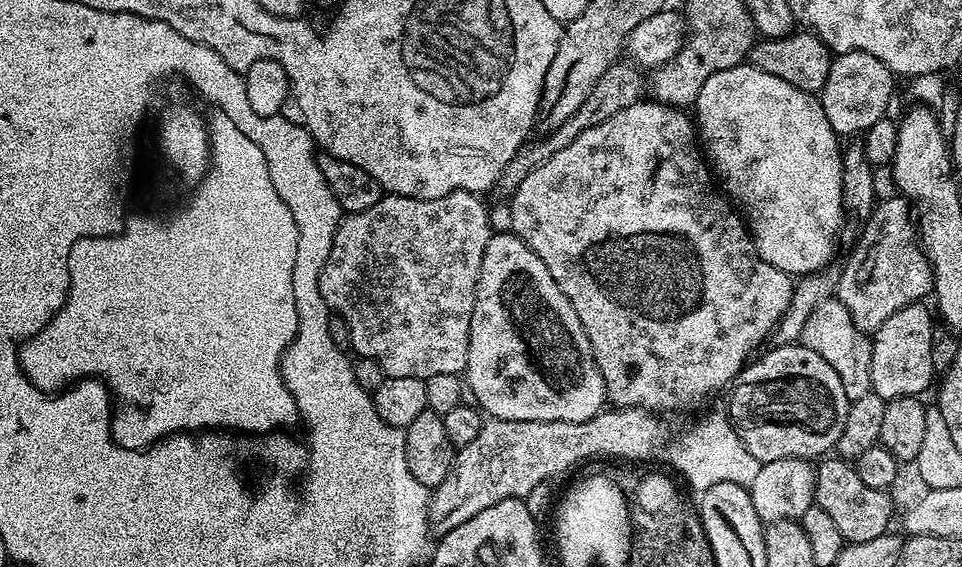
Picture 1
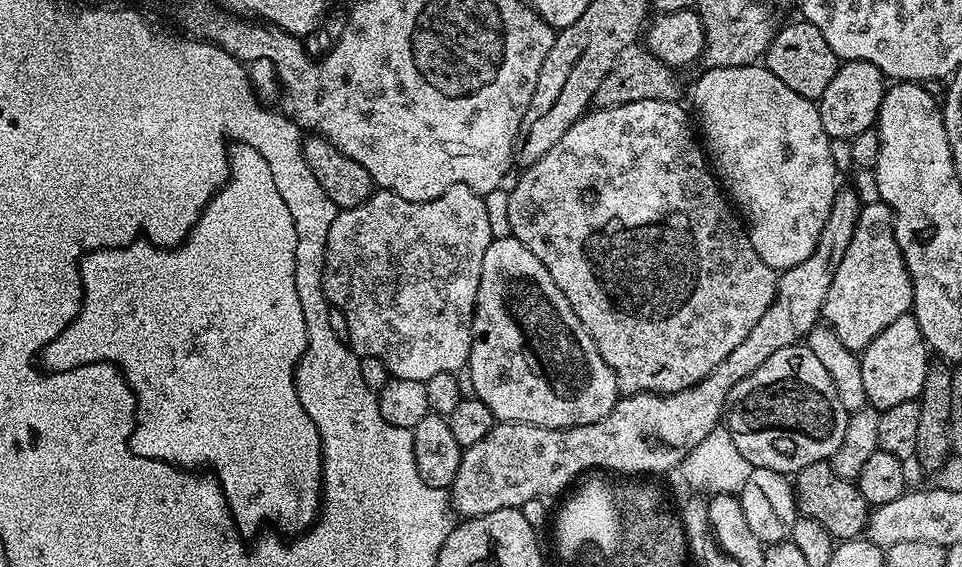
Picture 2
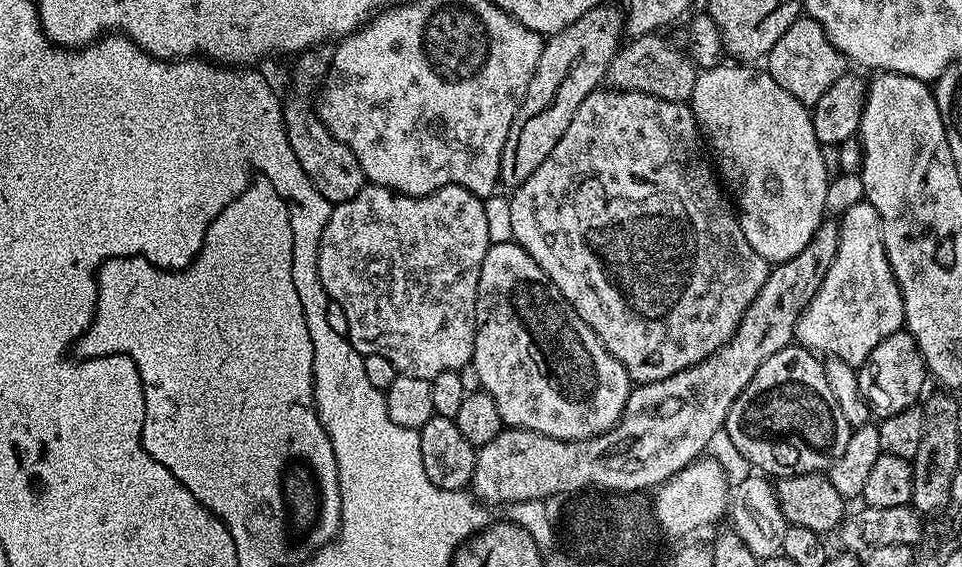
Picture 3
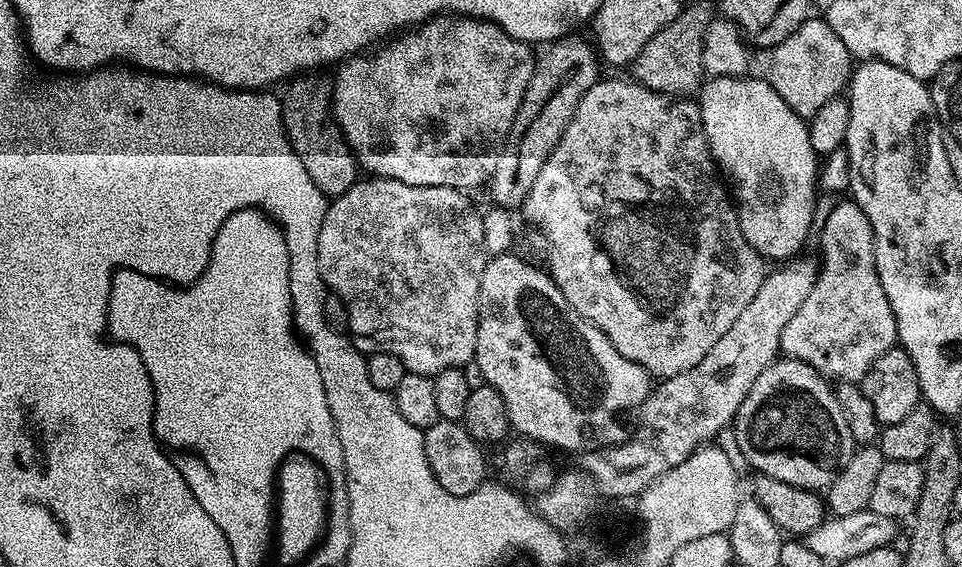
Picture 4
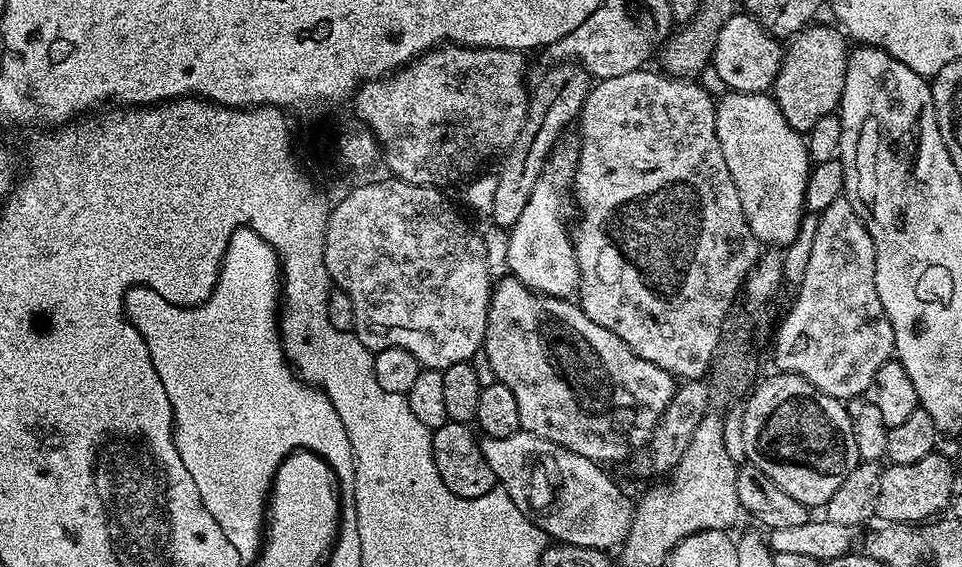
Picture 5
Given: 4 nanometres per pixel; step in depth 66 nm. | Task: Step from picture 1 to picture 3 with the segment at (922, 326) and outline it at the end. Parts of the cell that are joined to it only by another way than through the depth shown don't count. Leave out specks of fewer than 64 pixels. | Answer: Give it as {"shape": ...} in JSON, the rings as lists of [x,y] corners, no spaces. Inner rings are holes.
{"shape":[[[906,330],[890,334],[890,338],[882,338],[882,342],[878,342],[874,350],[870,350],[870,358],[859,365],[856,377],[862,398],[866,398],[868,403],[868,411],[876,418],[902,414],[902,410],[913,407],[926,392],[924,359],[914,338]]]}

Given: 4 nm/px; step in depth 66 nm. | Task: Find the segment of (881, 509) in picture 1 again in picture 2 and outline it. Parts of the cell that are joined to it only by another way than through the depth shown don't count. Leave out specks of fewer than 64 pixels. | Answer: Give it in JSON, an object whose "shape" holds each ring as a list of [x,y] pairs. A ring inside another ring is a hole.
{"shape":[[[829,461],[814,462],[795,473],[794,487],[799,515],[822,522],[822,526],[826,526],[826,530],[837,541],[855,540],[867,529],[870,505],[853,481],[834,474]]]}

